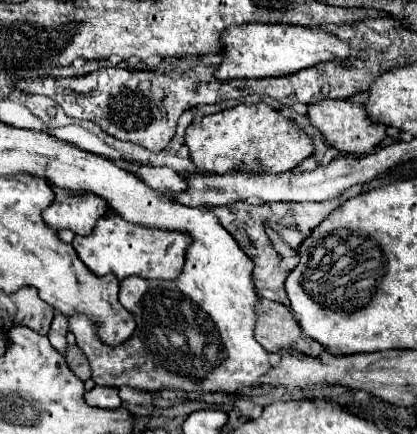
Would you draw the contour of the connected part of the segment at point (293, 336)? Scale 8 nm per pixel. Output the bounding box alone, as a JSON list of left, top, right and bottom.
[256,298,304,352]

